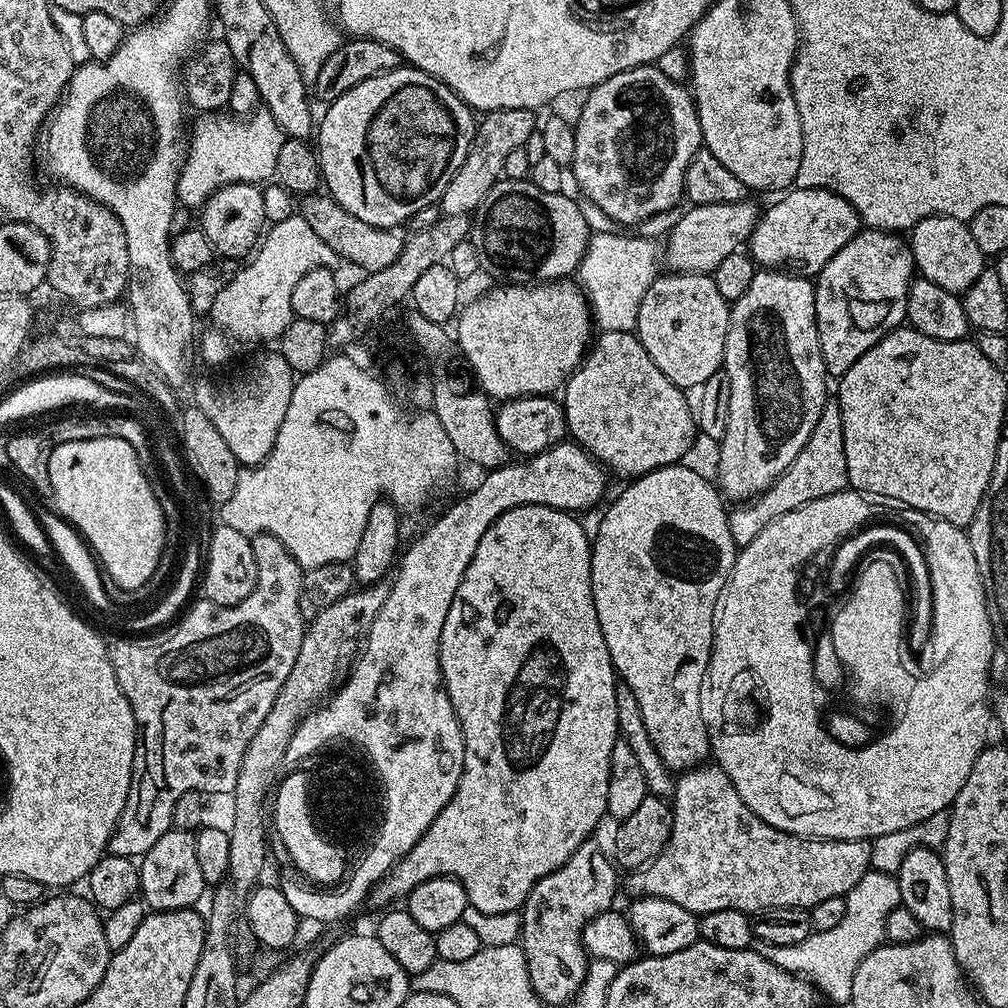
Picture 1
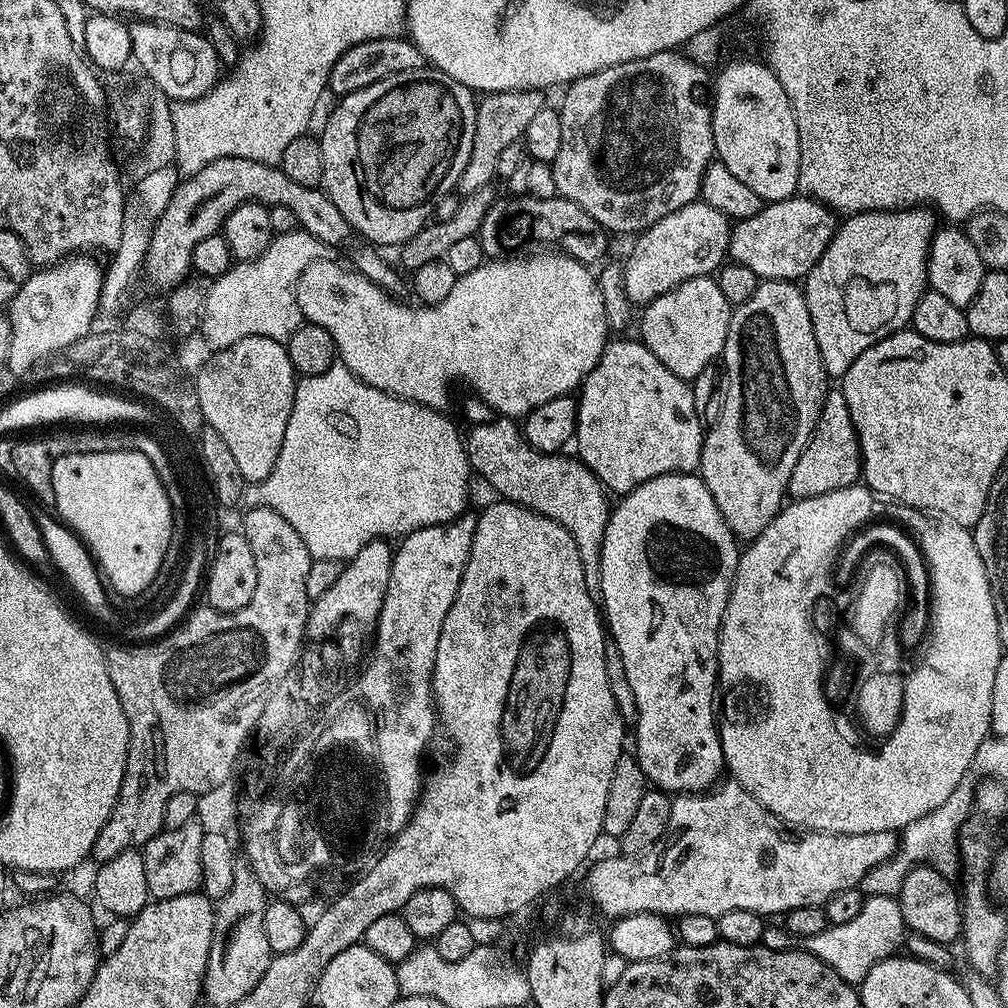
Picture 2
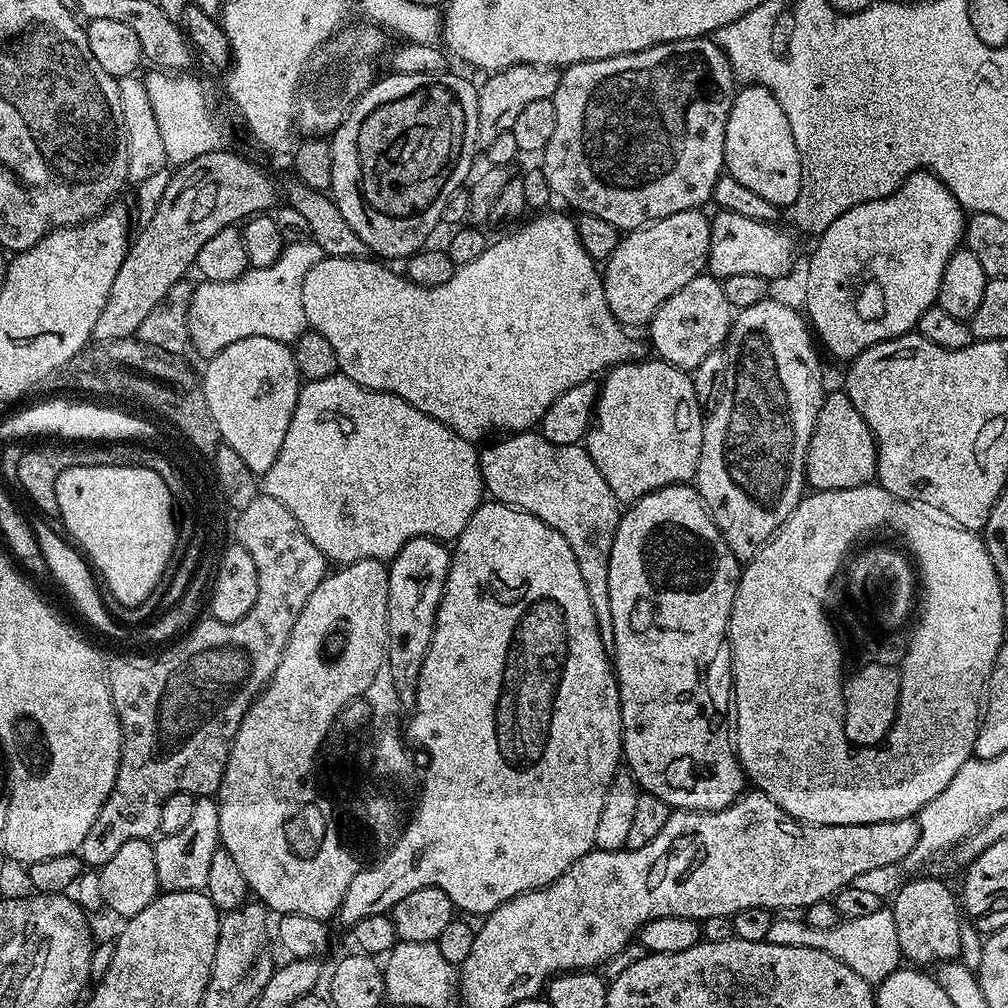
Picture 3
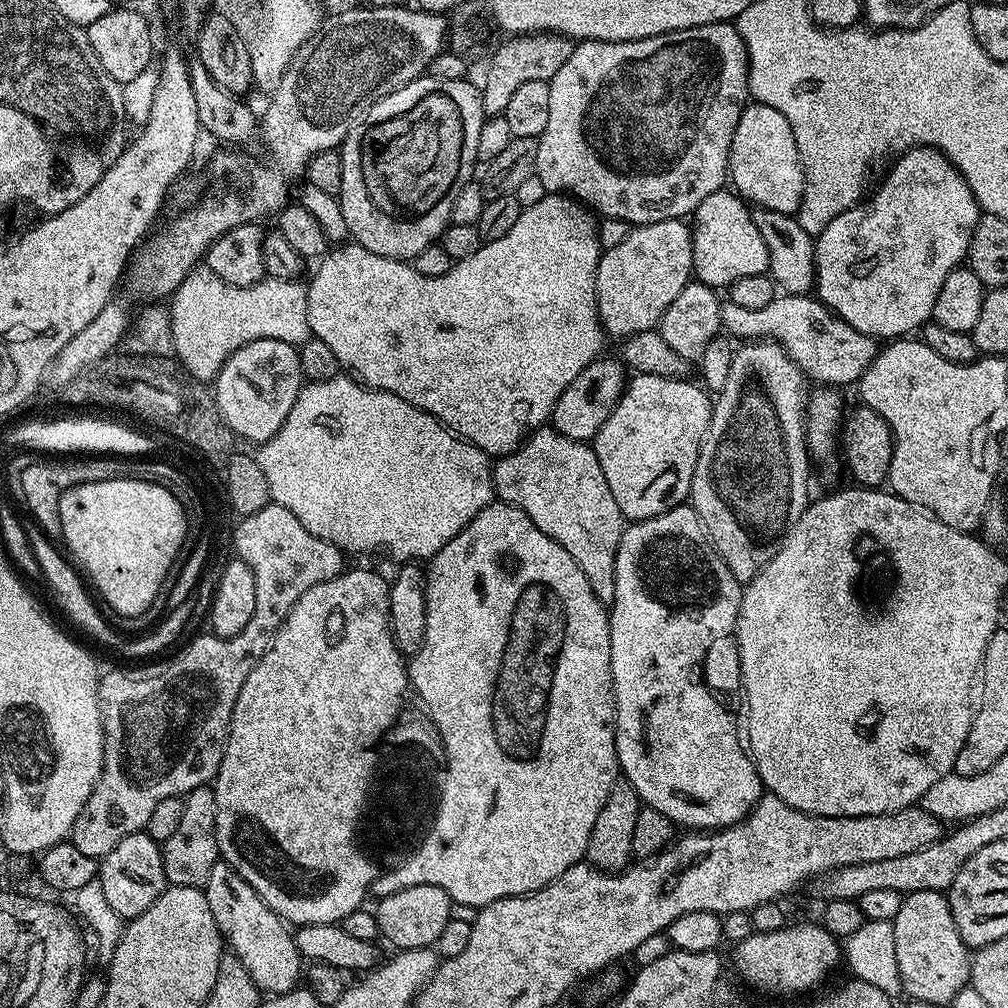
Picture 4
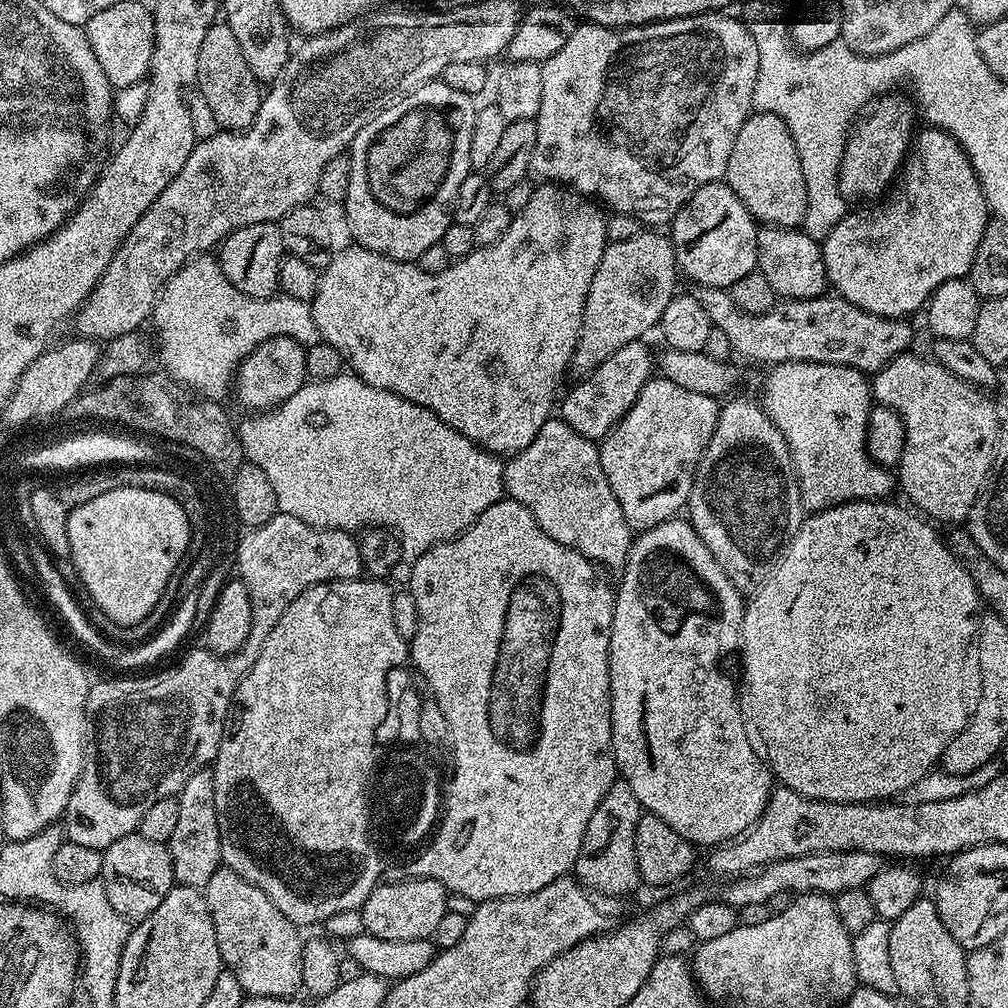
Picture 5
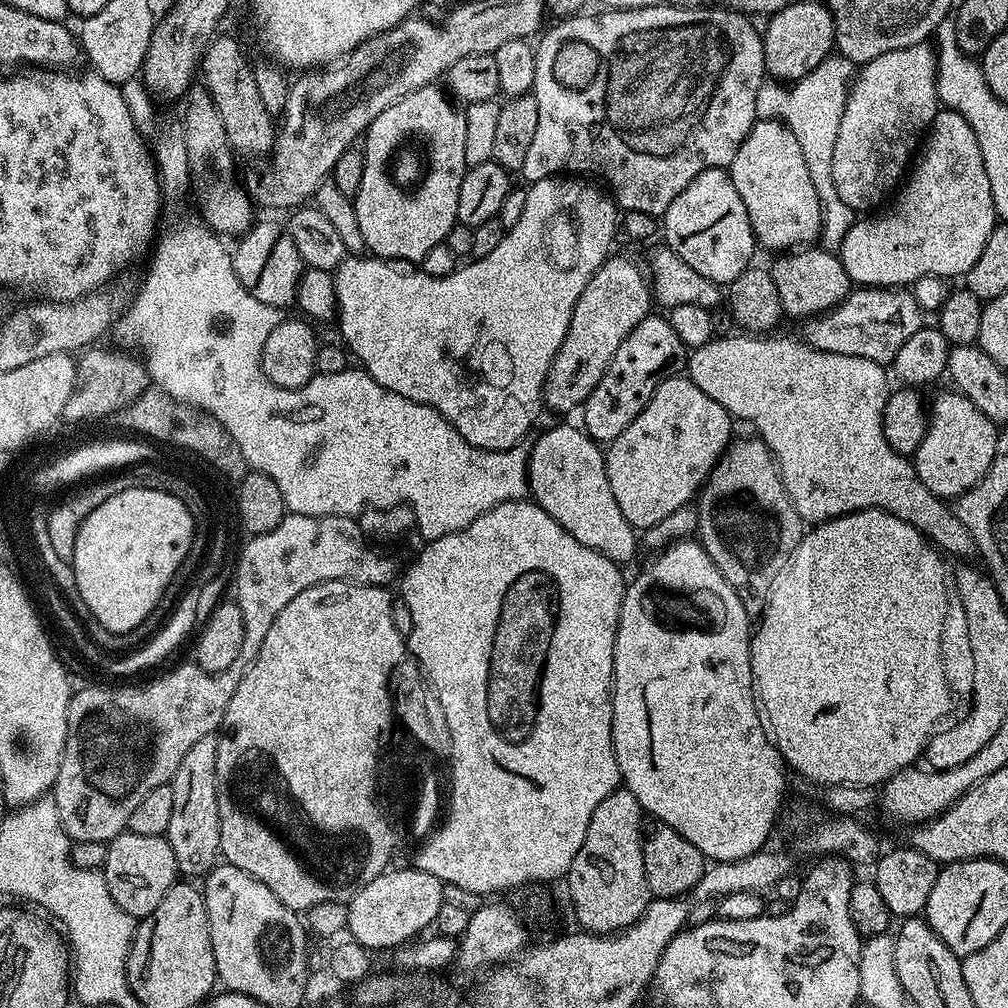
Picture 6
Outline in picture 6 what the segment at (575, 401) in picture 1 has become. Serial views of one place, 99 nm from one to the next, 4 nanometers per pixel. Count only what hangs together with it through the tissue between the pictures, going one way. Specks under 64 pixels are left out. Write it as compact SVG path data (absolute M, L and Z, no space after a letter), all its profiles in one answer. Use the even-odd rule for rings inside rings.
M677 374L667 376L658 386L658 390L654 390L650 402L646 402L642 414L638 414L638 418L634 418L634 422L630 422L630 426L626 426L626 430L622 430L622 434L618 434L618 438L611 440L606 448L606 455L604 457L606 478L610 482L610 490L614 490L614 502L618 502L618 510L622 510L622 518L626 518L628 525L637 530L652 528L658 522L662 522L662 518L674 514L674 510L685 507L699 493L700 489L703 488L705 480L712 473L712 467L728 451L728 445L734 436L732 424L734 425L734 417L718 402L714 402L714 398L710 398L710 394L702 394L702 390L698 390L698 386L694 386L694 382L689 380L687 375Z

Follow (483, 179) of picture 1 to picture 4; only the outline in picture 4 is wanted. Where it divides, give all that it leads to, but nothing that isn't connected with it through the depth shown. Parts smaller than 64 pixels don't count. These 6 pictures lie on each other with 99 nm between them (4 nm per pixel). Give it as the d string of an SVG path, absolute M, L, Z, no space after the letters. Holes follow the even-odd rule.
M525 34L519 38L508 38L505 44L496 48L492 61L488 64L488 73L484 76L484 84L480 88L480 101L484 107L485 117L498 116L510 106L510 98L518 86L526 86L526 82L546 80L551 82L554 74L562 70L566 58L570 58L574 47L573 41L559 34Z

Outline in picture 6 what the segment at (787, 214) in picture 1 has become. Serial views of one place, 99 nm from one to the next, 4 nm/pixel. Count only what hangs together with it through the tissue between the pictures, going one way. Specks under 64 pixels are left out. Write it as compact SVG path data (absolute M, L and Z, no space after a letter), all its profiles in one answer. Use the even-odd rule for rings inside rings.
M725 169L702 170L674 202L664 211L662 217L663 243L698 270L702 278L710 278L716 284L727 286L738 274L745 272L753 263L752 255L758 252L756 235L752 232L750 218L746 214L746 202L734 190L731 175Z

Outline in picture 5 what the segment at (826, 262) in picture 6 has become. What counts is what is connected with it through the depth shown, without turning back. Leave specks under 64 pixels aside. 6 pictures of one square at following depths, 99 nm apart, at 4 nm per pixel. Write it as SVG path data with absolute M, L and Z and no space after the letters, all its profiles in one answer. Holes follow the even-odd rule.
M757 227L756 267L766 278L766 282L774 286L777 297L786 300L809 300L825 295L830 288L821 241L810 238L803 230Z

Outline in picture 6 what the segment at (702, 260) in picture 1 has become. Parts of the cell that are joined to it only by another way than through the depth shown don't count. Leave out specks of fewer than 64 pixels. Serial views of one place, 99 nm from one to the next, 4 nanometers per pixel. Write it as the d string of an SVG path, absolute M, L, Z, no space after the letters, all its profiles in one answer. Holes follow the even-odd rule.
M609 255L590 282L586 282L586 290L582 290L582 298L578 298L570 314L566 338L544 376L543 403L556 412L572 412L575 408L577 411L583 405L602 374L606 374L606 366L610 366L610 358L614 358L626 334L649 315L648 307L653 307L654 297L645 269L643 272L628 256L616 255Z

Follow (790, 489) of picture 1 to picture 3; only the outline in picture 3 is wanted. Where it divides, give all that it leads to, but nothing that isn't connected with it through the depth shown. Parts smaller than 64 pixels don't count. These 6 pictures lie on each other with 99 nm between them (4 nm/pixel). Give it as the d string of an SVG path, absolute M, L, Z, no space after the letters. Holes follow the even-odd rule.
M829 391L824 397L822 406L816 415L814 430L806 450L804 478L809 489L821 492L857 488L876 480L876 439L872 437L870 426L866 426L862 414L858 414L858 410L854 410L854 402L850 402L847 391Z

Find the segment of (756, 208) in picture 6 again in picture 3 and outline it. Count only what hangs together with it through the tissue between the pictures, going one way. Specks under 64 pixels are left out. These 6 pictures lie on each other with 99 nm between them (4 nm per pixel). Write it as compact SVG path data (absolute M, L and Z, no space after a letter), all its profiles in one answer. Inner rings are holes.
M749 84L737 91L726 122L724 166L727 175L754 190L758 198L766 198L766 202L775 204L777 209L787 209L798 198L802 186L798 146L794 146L794 134L790 134L786 114L782 114L782 106L778 106L778 98L774 98L770 90Z

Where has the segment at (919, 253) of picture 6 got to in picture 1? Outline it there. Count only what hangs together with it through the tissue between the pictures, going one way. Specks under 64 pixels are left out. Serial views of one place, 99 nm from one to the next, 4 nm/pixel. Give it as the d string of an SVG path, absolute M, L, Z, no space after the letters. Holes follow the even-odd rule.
M862 230L814 277L814 310L818 326L818 342L822 346L822 358L829 377L839 378L884 337L887 332L901 327L908 315L908 288L914 279L912 249L903 235L894 232Z

